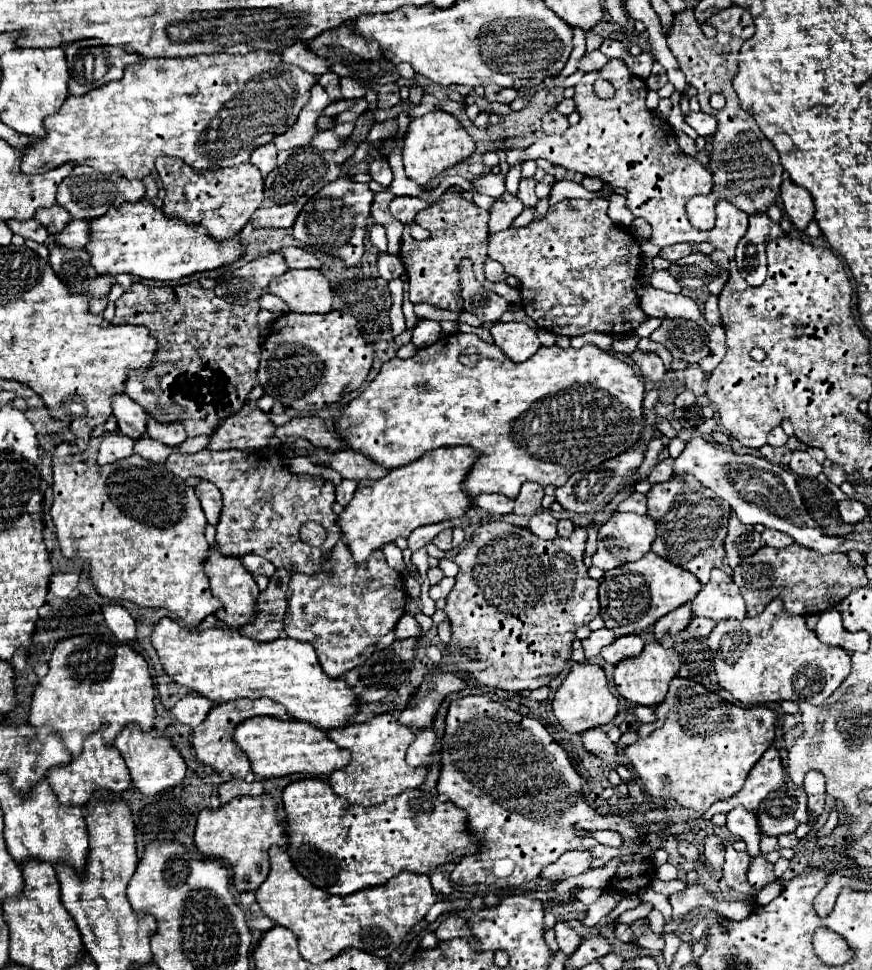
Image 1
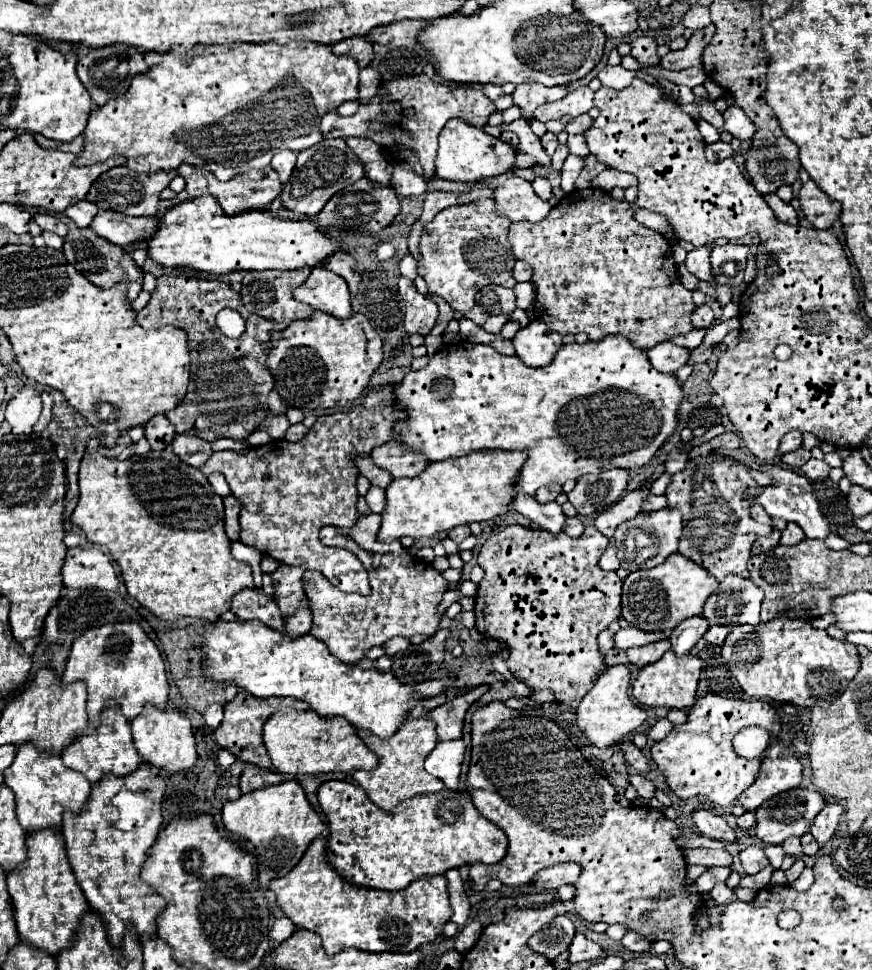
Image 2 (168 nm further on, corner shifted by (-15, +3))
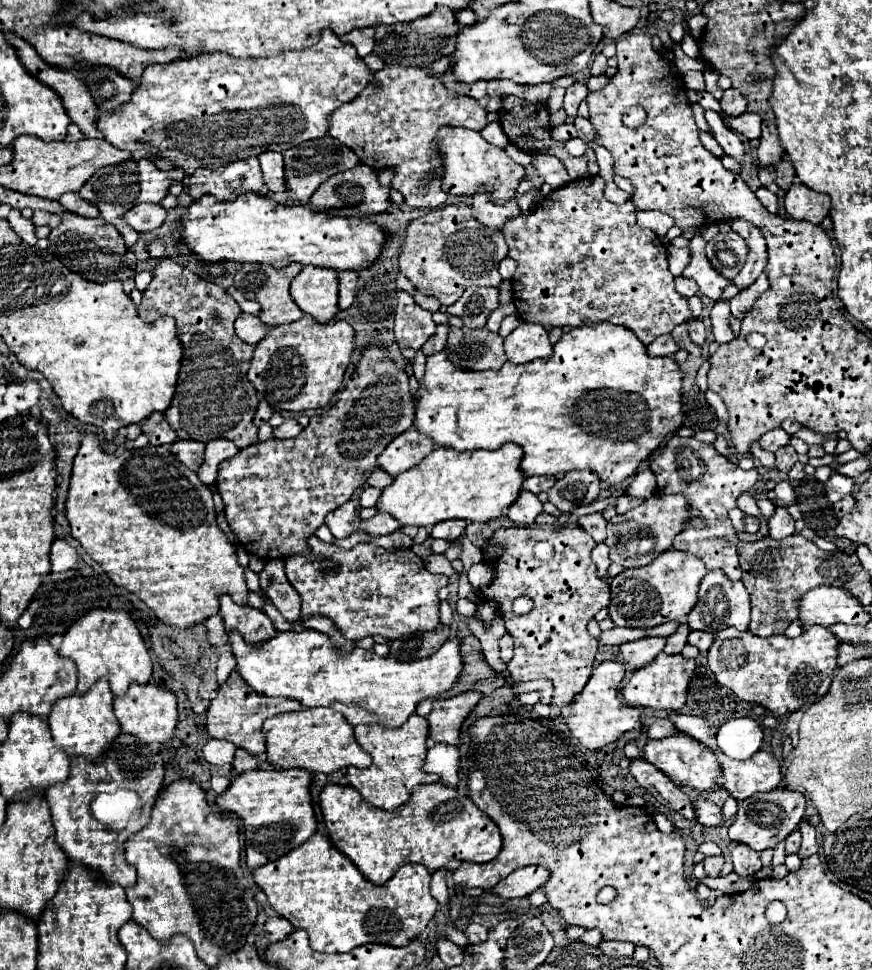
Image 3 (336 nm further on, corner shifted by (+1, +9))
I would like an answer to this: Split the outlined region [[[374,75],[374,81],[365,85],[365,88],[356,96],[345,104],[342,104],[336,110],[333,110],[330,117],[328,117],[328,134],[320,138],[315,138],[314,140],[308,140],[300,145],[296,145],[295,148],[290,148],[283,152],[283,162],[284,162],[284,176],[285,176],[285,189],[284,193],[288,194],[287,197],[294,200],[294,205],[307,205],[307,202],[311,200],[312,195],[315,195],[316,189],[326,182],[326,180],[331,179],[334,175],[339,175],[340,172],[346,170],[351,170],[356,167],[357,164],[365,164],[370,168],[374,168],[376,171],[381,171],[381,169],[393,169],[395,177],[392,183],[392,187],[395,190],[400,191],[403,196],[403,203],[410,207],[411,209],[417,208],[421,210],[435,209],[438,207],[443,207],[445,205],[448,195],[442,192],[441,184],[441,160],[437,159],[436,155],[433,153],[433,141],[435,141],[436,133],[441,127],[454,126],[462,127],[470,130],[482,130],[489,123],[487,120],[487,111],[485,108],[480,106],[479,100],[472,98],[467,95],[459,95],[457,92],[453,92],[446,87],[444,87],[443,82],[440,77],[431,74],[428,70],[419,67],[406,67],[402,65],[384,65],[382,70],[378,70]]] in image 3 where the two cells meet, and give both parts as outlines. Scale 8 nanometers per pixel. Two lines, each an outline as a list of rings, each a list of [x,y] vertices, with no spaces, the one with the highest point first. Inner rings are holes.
[[[384,65],[373,75],[374,81],[355,99],[333,110],[328,117],[328,135],[353,150],[361,164],[376,171],[393,169],[392,187],[400,191],[407,207],[443,207],[448,195],[442,192],[441,160],[433,153],[436,133],[445,126],[482,130],[489,123],[486,109],[479,100],[447,89],[440,77],[419,67]]]
[[[324,135],[314,140],[308,140],[295,148],[283,152],[285,189],[287,197],[294,200],[294,205],[307,205],[316,189],[340,172],[351,170],[360,163],[360,159],[353,150],[350,150],[339,139],[330,135]]]

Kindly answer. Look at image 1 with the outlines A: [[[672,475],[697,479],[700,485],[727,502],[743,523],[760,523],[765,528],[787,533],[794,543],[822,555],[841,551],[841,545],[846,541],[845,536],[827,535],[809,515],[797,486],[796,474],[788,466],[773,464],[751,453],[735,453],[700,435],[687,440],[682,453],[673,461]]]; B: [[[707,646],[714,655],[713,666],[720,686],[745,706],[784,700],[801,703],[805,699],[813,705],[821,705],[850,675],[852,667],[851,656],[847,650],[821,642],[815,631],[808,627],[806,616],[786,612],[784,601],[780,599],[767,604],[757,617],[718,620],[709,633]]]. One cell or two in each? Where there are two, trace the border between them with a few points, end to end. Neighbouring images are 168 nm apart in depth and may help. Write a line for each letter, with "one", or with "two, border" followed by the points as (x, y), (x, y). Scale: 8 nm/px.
A: one
B: one

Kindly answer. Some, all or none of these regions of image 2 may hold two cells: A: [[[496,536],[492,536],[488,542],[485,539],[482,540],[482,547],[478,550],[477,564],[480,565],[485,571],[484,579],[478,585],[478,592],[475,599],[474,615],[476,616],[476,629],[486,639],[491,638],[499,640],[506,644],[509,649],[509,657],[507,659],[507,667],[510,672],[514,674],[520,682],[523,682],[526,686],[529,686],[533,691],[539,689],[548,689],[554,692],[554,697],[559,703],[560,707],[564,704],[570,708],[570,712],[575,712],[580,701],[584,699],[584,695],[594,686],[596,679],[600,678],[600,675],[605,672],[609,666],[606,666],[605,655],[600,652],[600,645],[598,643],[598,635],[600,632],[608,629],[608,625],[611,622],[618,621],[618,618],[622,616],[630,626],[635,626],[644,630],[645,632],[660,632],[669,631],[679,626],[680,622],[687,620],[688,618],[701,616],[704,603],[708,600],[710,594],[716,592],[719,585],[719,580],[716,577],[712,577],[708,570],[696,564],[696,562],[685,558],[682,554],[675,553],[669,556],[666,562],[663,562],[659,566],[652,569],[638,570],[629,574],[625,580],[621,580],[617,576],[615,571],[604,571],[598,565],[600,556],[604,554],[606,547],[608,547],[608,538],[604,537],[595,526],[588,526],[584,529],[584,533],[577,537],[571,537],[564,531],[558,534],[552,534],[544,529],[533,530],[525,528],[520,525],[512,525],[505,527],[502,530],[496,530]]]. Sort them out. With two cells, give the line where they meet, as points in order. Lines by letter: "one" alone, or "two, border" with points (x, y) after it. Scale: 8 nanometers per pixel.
A: two, border (623, 581), (620, 596), (621, 615)

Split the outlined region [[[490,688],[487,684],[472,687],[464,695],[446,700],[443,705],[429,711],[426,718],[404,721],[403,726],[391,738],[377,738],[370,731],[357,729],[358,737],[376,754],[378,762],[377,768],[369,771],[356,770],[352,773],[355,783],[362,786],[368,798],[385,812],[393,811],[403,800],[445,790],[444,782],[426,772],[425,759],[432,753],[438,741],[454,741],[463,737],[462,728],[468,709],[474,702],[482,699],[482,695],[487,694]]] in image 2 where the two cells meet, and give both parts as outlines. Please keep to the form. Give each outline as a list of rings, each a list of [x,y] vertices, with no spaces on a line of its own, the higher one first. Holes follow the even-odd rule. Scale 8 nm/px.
[[[487,684],[472,687],[464,695],[446,700],[443,705],[428,712],[427,717],[436,722],[439,741],[454,741],[463,737],[462,728],[468,709],[482,699],[482,695],[487,694],[490,688]]]
[[[430,717],[407,720],[391,738],[387,739],[377,738],[370,731],[357,729],[358,737],[376,754],[378,762],[377,768],[369,771],[356,770],[351,775],[355,783],[364,788],[366,795],[376,806],[385,812],[390,812],[403,800],[445,790],[444,782],[428,774],[424,768],[426,757],[432,753],[439,741],[436,727],[436,722]]]

